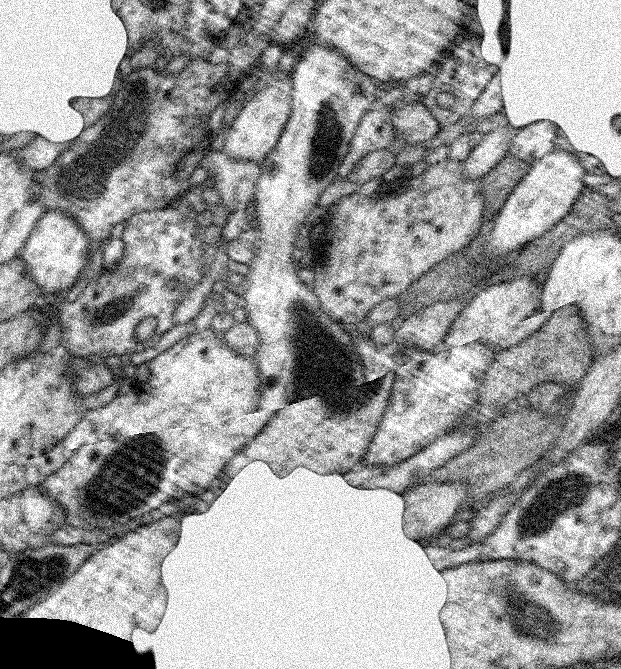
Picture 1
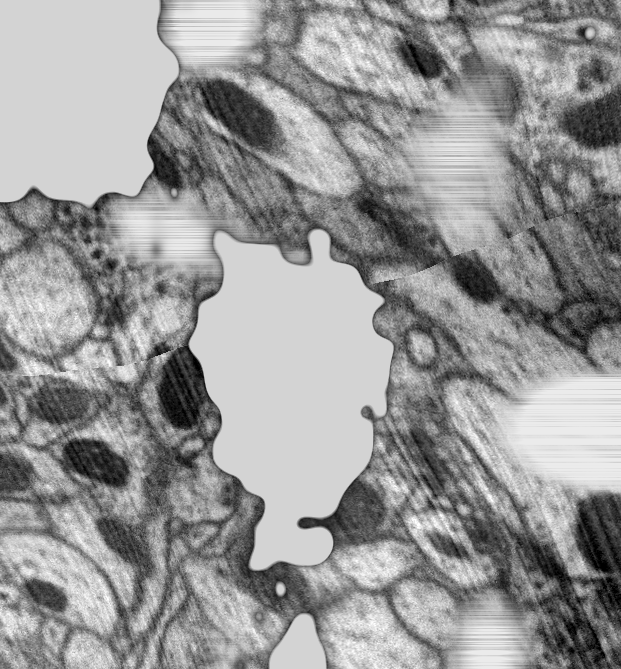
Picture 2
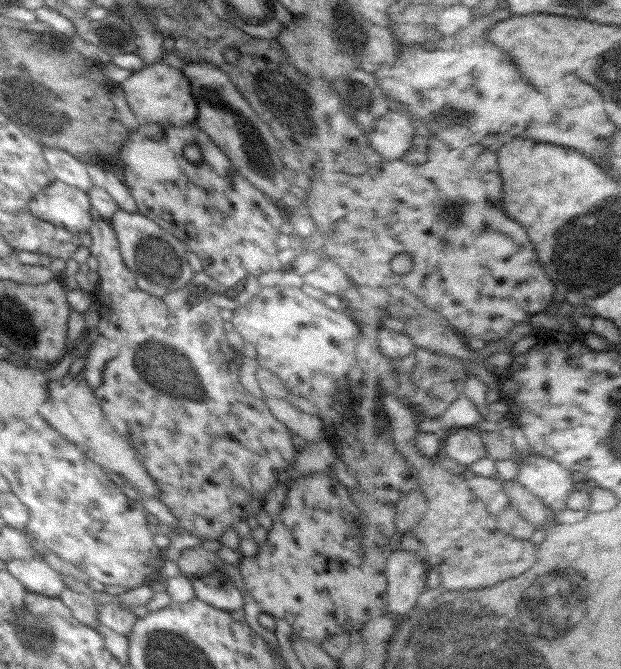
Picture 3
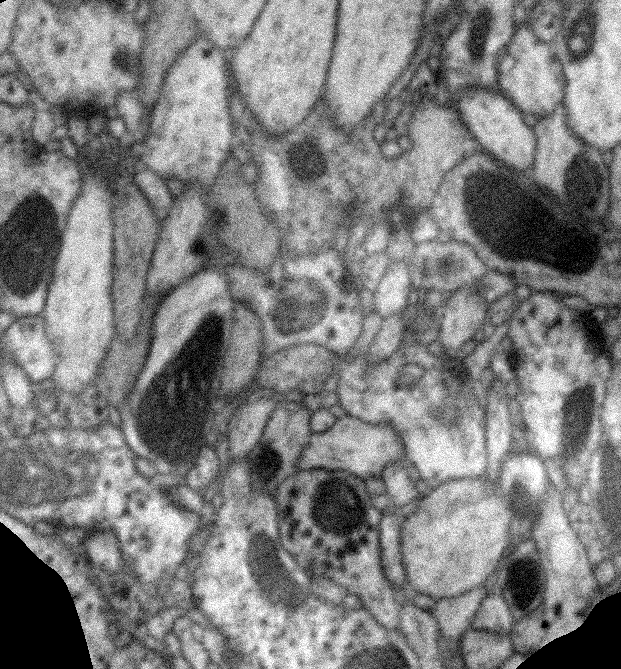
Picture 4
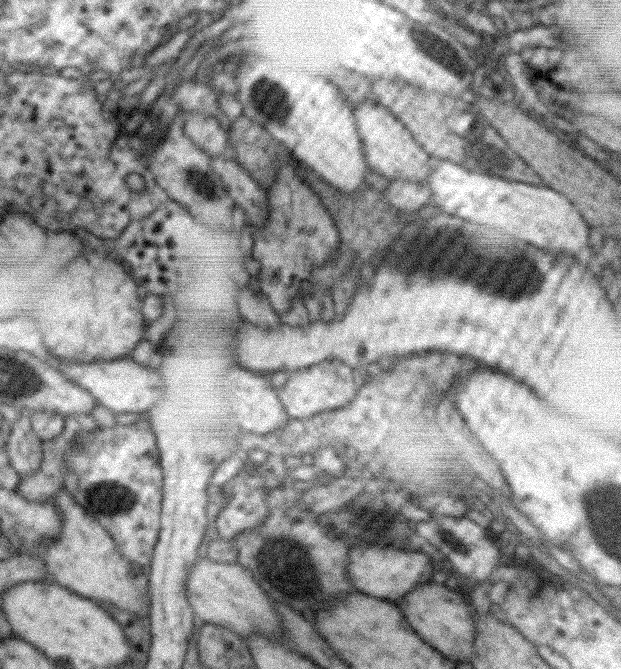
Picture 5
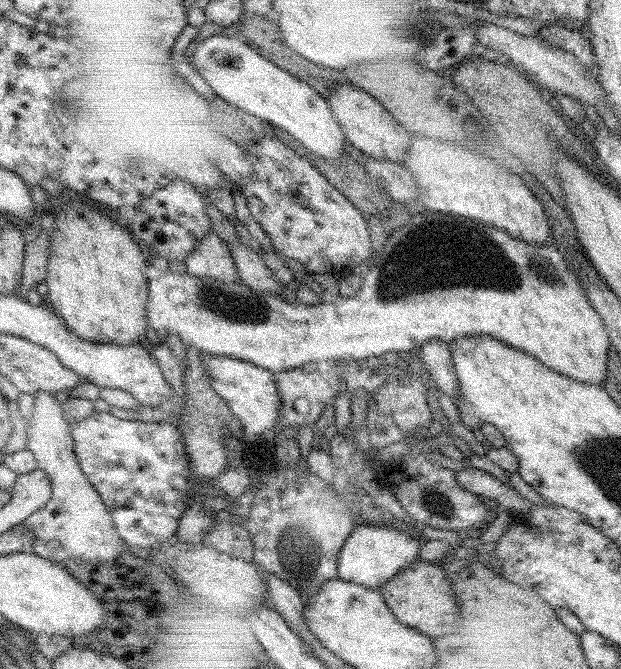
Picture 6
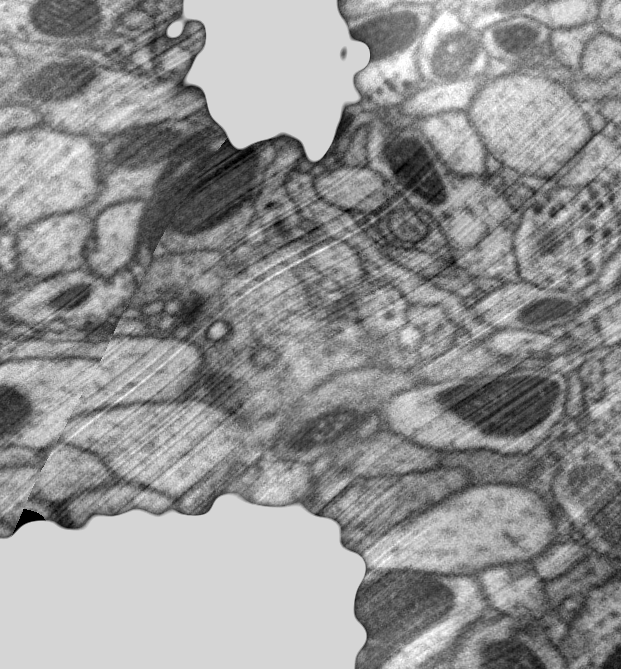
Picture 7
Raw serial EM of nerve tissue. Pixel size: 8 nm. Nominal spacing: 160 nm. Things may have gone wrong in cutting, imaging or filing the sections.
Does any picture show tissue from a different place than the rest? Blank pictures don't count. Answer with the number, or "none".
3

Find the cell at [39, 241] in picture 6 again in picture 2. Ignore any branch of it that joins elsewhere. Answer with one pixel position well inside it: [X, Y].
[32, 212]

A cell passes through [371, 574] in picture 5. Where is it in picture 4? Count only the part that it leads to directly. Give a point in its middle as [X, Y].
[496, 124]

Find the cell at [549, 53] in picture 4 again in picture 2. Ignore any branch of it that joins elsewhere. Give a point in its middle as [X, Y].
[430, 612]

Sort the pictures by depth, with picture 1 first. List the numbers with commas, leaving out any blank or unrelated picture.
1, 6, 5, 2, 7, 4

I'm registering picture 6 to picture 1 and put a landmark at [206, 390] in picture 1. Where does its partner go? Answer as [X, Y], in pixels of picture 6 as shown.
[485, 372]

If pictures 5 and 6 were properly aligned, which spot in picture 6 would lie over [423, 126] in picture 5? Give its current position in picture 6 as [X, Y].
[417, 120]

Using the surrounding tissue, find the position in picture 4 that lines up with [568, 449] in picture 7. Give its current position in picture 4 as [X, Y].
[114, 469]

